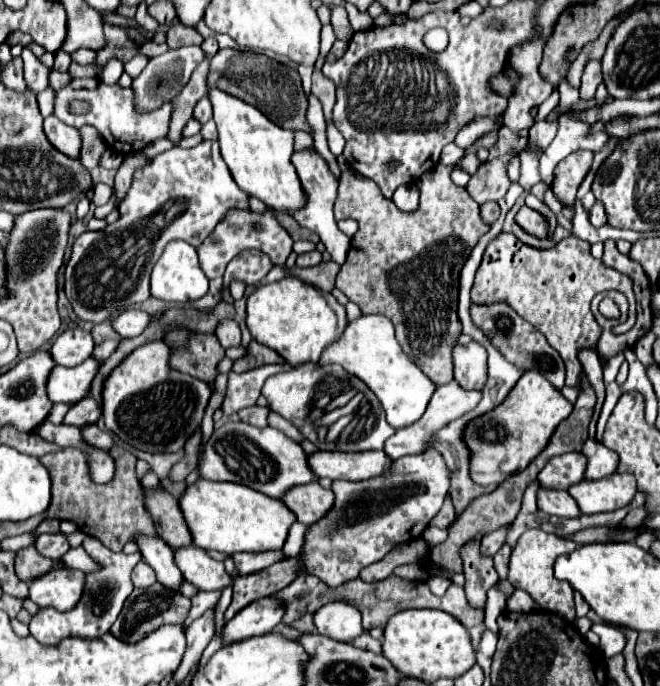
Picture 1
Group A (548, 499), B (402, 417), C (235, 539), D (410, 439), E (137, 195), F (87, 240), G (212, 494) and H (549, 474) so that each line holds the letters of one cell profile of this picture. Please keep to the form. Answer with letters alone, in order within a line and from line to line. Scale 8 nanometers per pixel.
A
B
C G
D
E F
H

